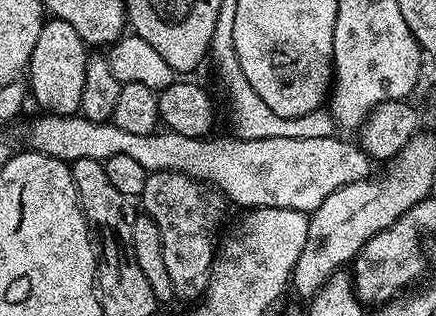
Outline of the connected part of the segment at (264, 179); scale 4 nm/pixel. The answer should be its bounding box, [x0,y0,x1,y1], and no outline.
[25,113,372,212]

